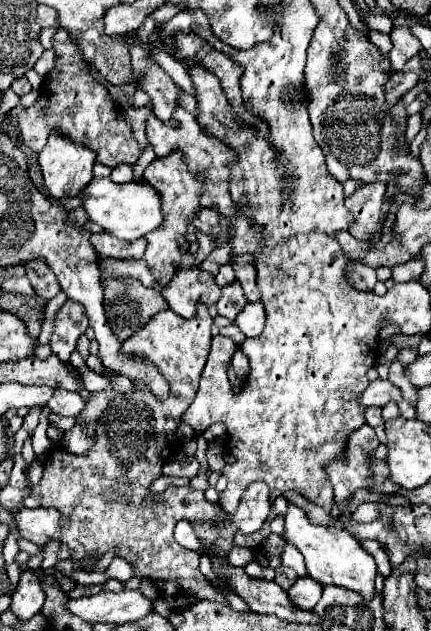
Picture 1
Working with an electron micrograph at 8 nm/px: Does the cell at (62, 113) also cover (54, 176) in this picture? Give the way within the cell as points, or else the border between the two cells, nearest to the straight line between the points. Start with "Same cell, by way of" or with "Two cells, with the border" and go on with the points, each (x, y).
Two cells, with the border (36, 155), (45, 147), (49, 134), (53, 130), (59, 129), (73, 142), (84, 144), (93, 152), (96, 152), (97, 162)

